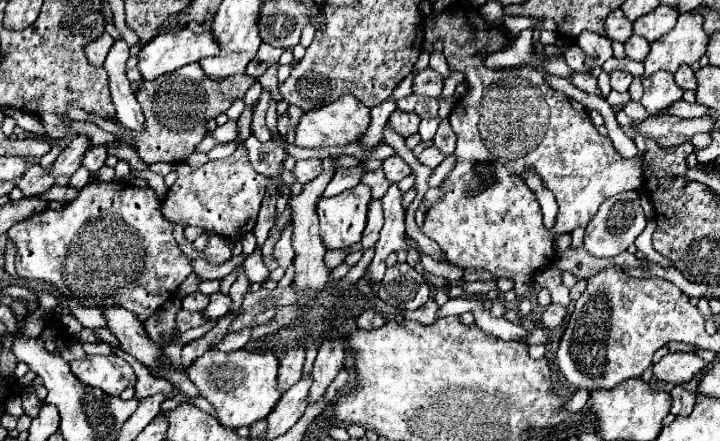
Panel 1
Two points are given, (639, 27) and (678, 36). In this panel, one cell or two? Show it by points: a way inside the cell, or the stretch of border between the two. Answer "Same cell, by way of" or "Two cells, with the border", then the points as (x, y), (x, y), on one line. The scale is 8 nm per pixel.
Two cells, with the border (650, 43), (659, 40), (662, 36), (664, 36), (664, 34), (670, 32), (670, 30), (676, 25), (679, 15)

